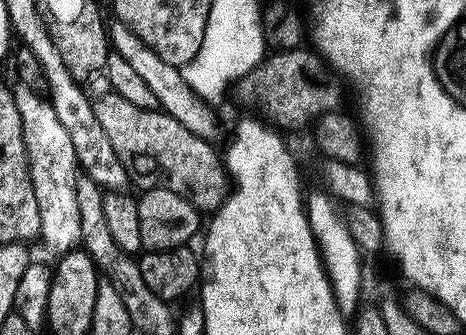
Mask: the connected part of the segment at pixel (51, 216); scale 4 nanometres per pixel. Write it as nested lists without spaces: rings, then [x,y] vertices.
[[[36,94],[27,102],[37,102],[39,106],[39,114],[21,114],[21,122],[27,147],[27,165],[31,171],[31,185],[41,214],[41,238],[55,254],[62,254],[72,251],[80,243],[81,234],[81,204],[75,194],[73,181],[73,175],[77,170],[73,142],[69,142],[65,126],[57,122],[57,114],[46,95]]]

